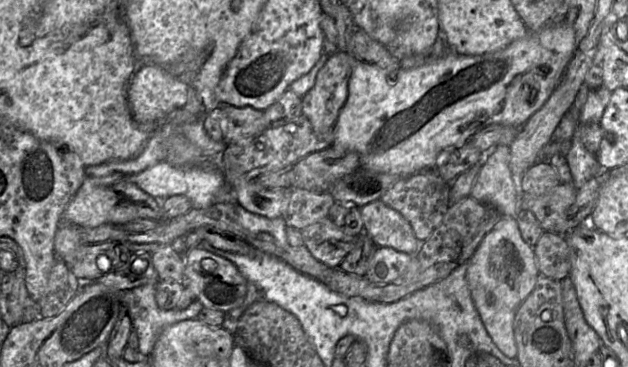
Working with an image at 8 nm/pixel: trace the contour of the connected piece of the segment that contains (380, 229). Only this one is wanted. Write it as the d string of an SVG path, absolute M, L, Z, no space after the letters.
M380 199L360 208L365 226L365 234L371 237L378 247L389 247L414 255L420 248L419 241L410 223L395 209Z

